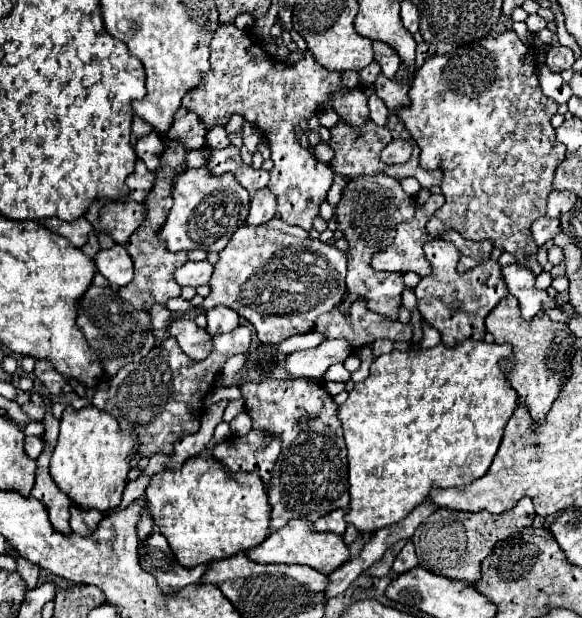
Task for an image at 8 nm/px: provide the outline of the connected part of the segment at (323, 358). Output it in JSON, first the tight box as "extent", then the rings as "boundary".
{"extent":[286,340,354,380],"boundary":[[[326,340],[318,348],[288,354],[288,358],[286,358],[286,370],[294,378],[320,380],[332,364],[344,362],[350,354],[354,354],[354,350],[350,350],[348,342]]]}

